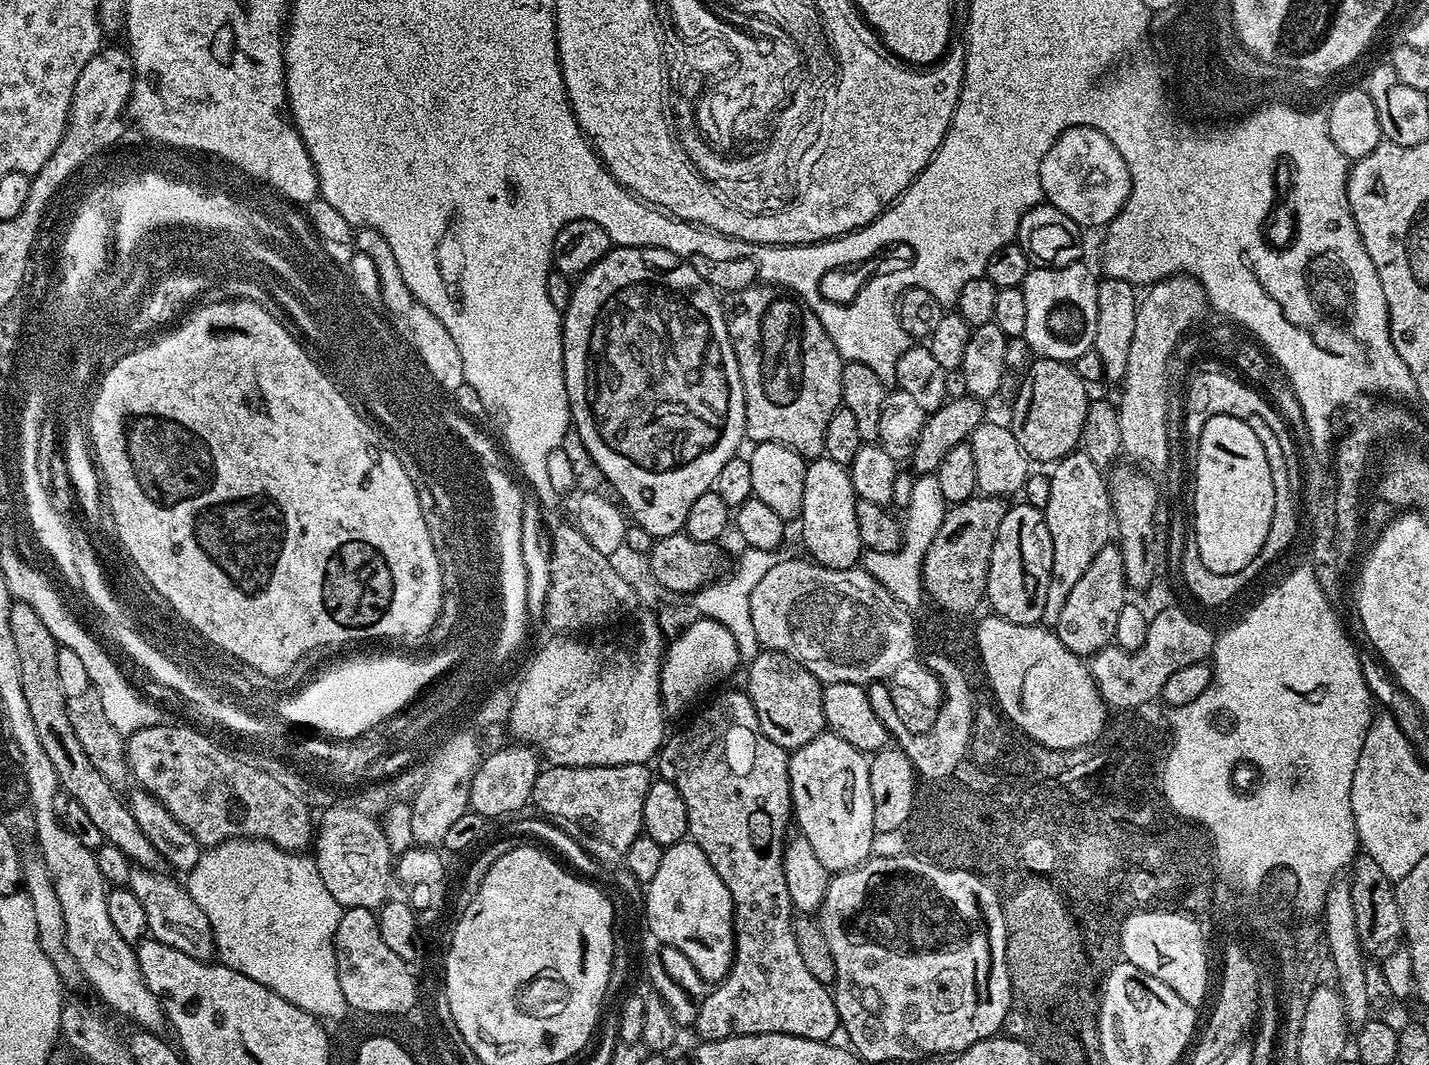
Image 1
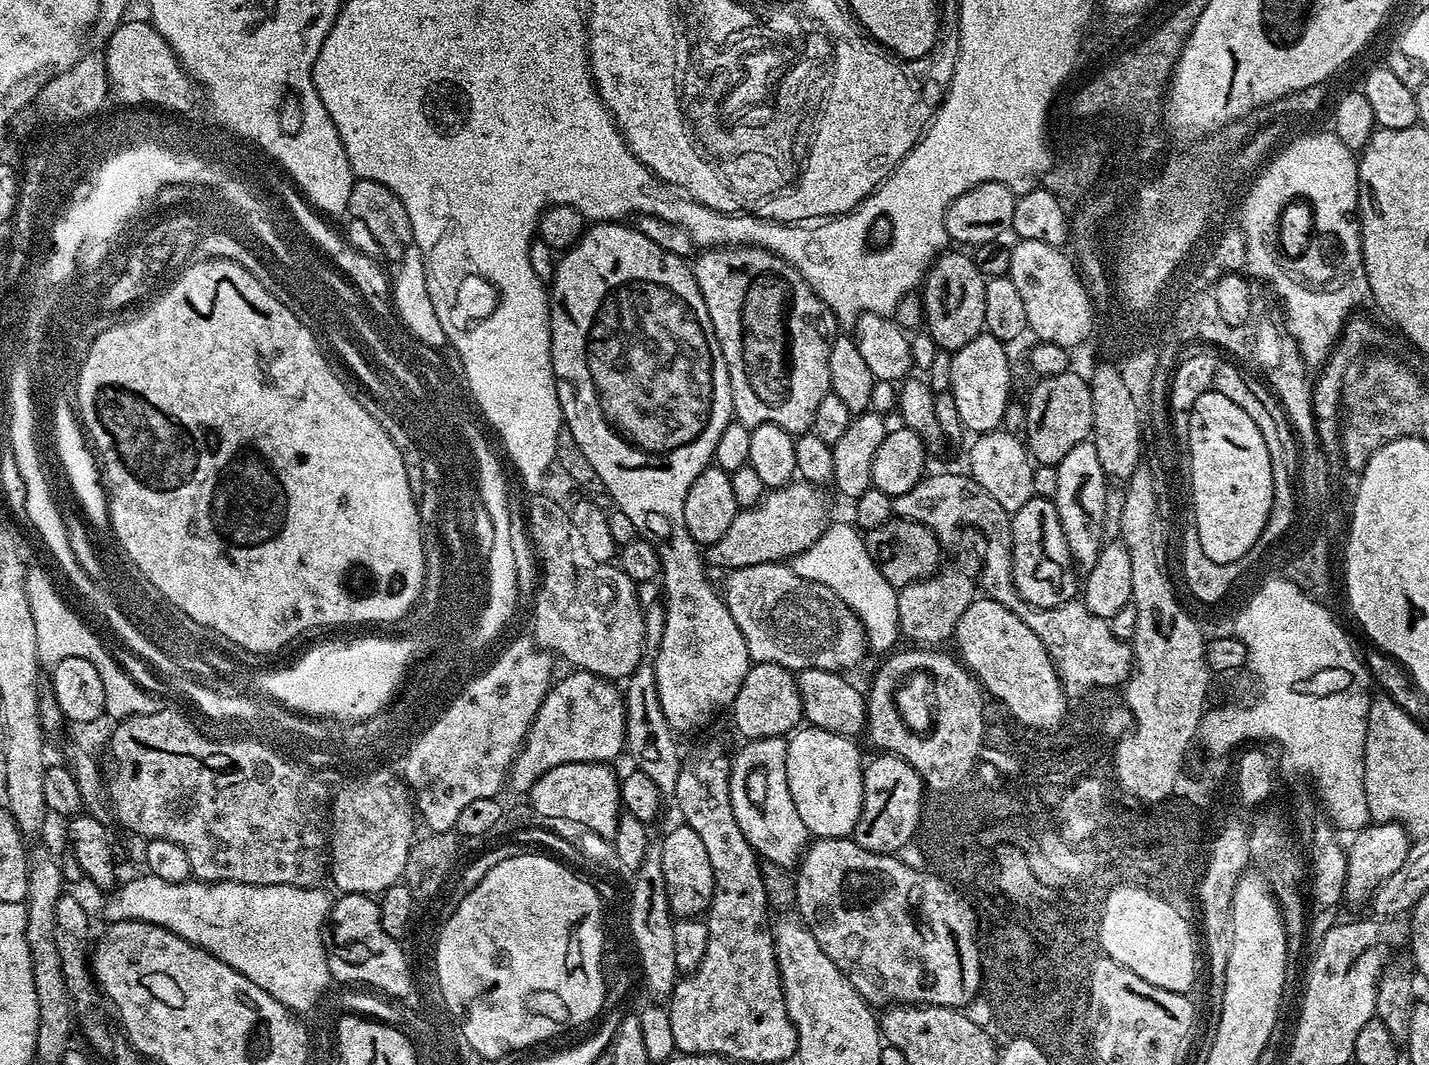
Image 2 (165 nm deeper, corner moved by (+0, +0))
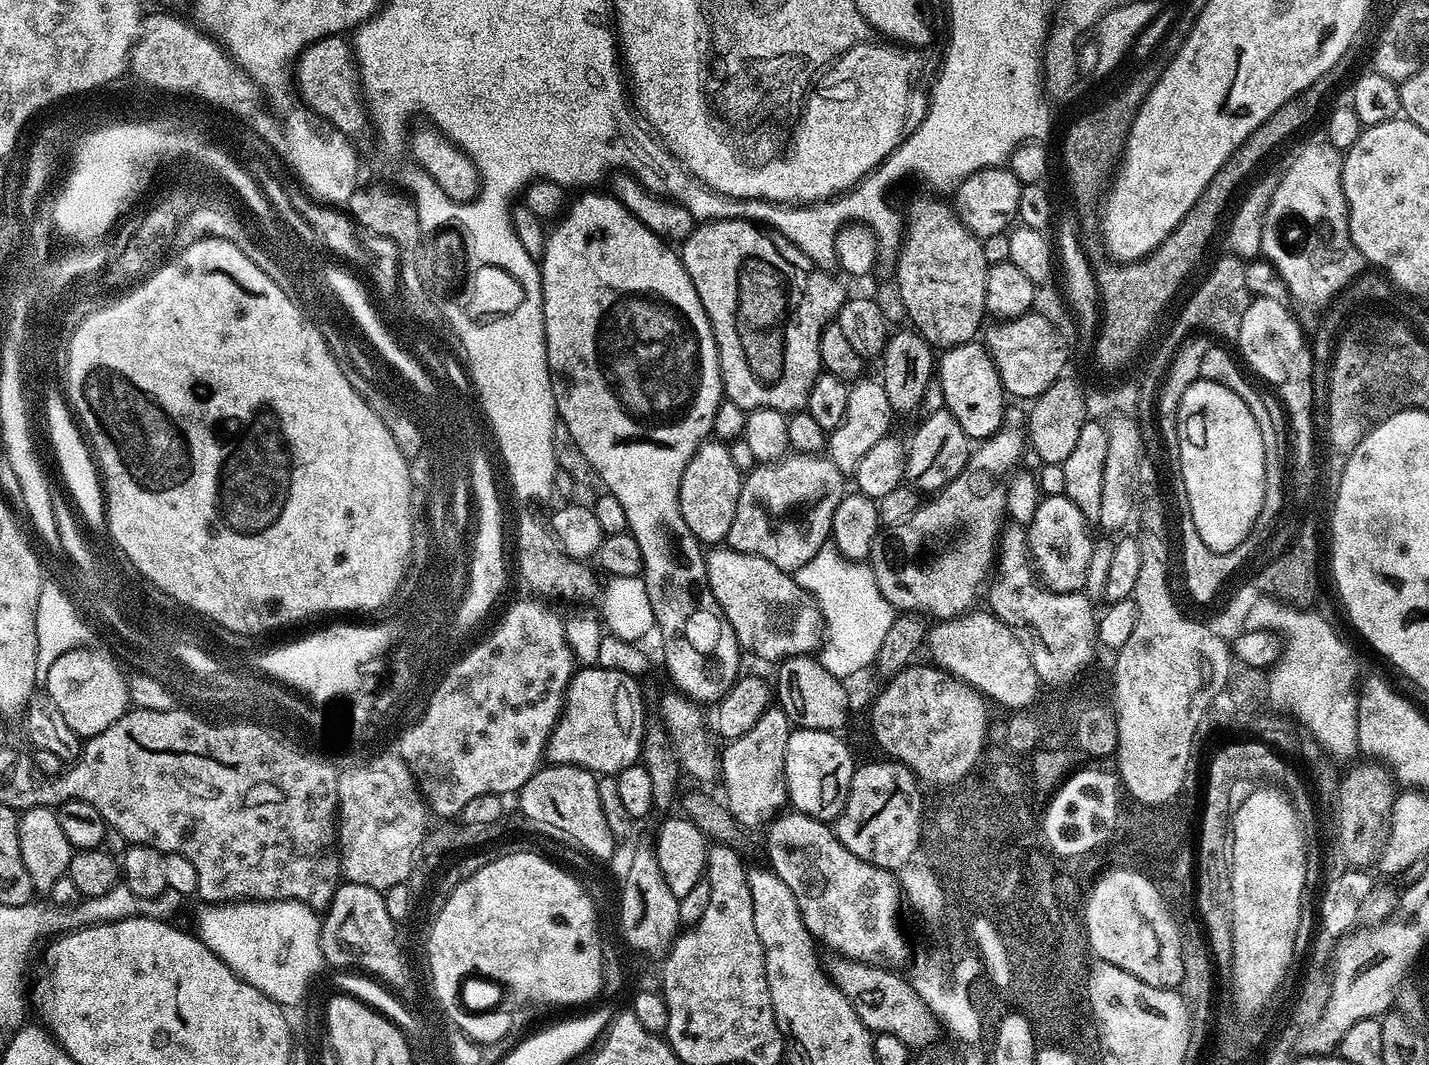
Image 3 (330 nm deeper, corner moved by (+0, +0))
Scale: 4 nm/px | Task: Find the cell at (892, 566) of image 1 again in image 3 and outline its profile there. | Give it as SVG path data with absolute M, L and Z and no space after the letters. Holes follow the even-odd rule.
M826 546L795 572L796 585L803 592L812 596L823 624L822 632L826 639L818 649L818 659L830 674L841 678L849 678L855 672L871 665L878 654L878 646L882 646L882 638L886 638L886 630L890 630L894 619L894 609L890 602L878 590L878 582L874 578L871 567L864 562L845 559L835 547Z

